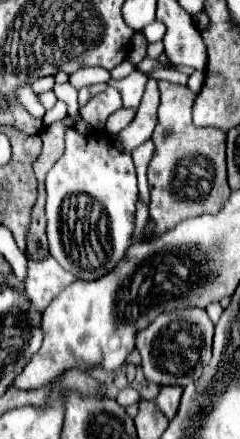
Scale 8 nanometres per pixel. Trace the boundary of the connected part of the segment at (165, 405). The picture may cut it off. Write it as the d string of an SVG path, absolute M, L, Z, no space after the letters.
M162 386L160 394L156 398L156 404L168 416L168 420L172 420L172 416L176 416L176 408L180 406L180 396L182 396L180 386Z

